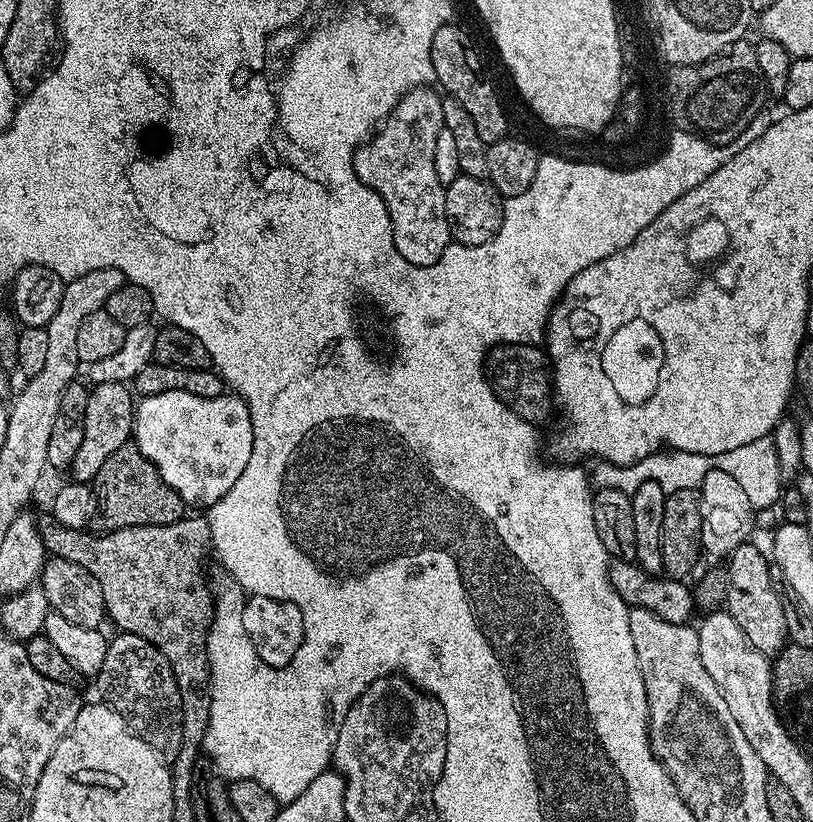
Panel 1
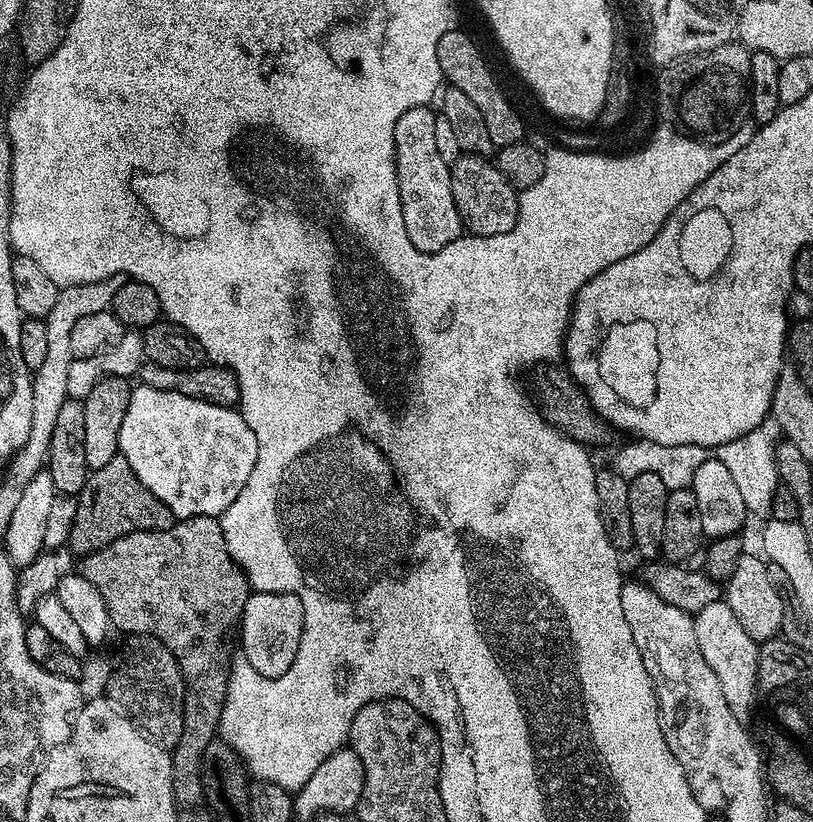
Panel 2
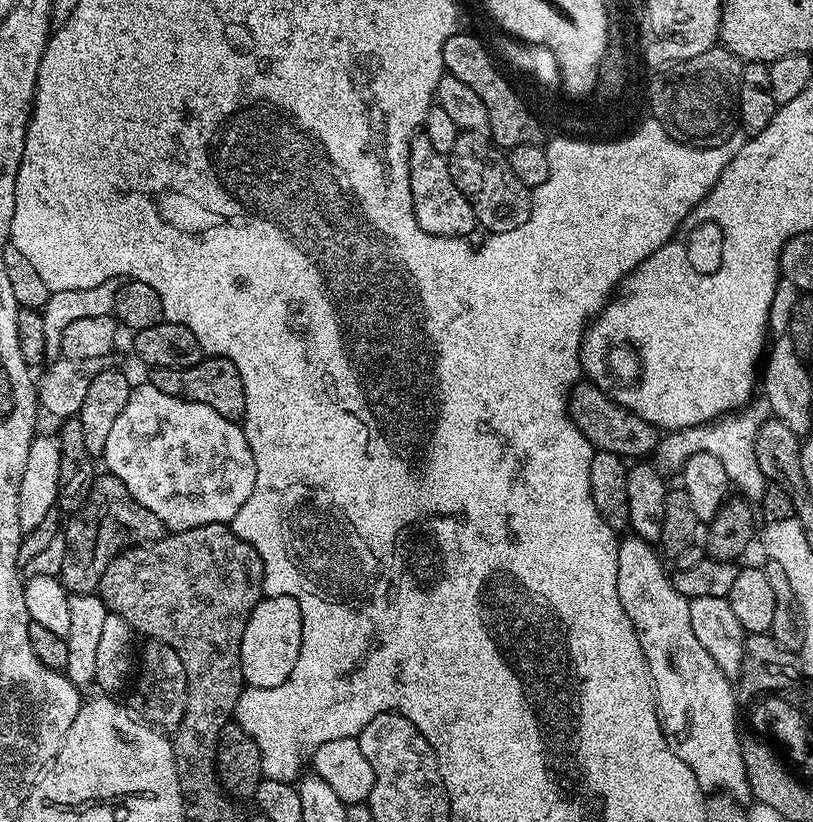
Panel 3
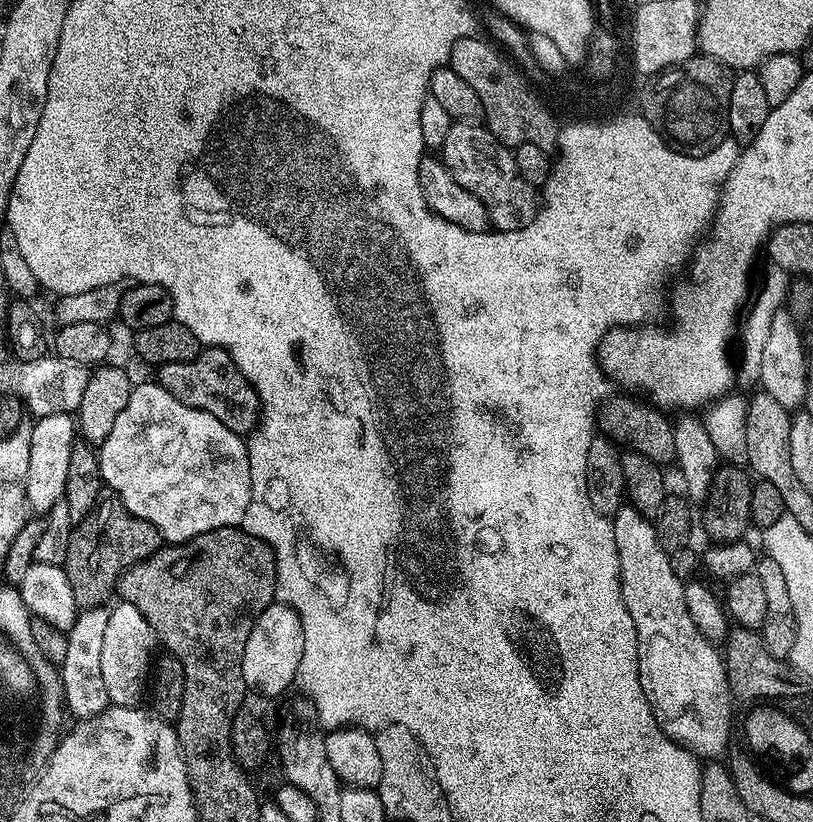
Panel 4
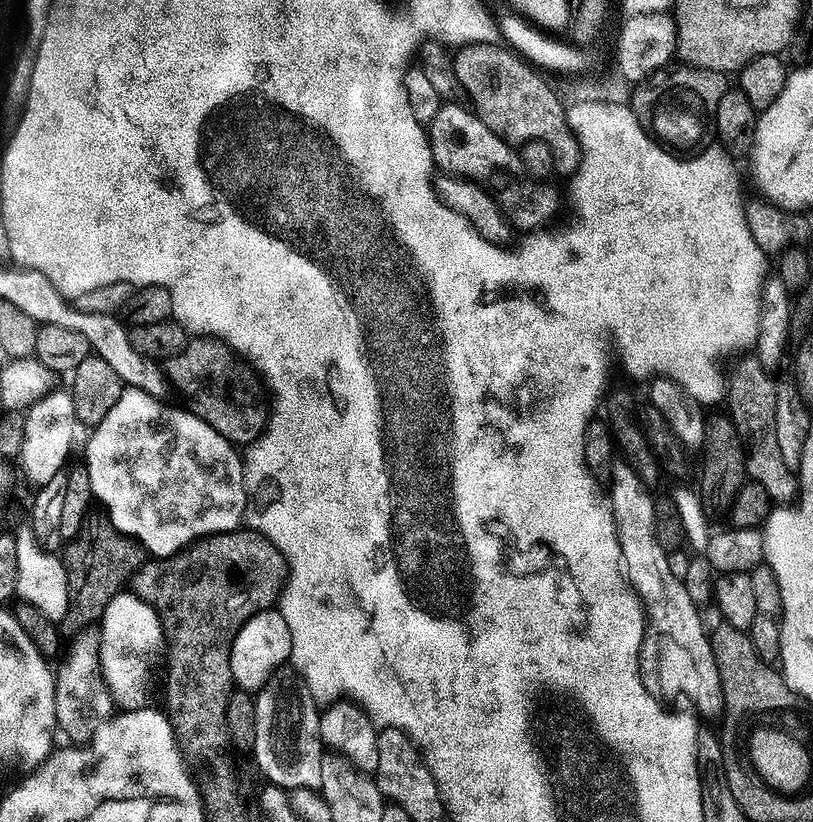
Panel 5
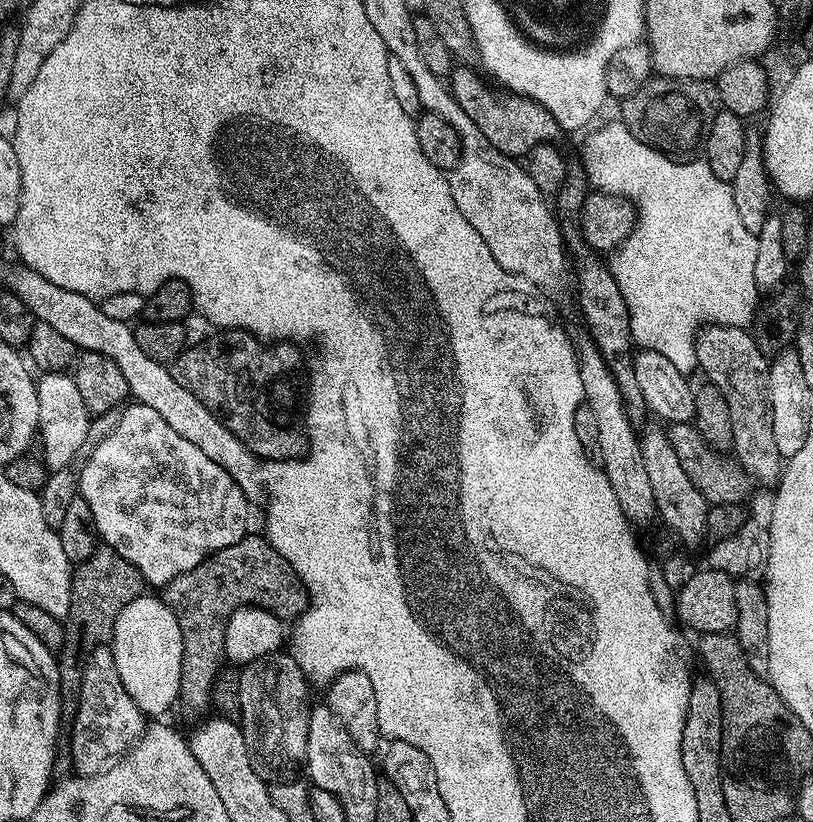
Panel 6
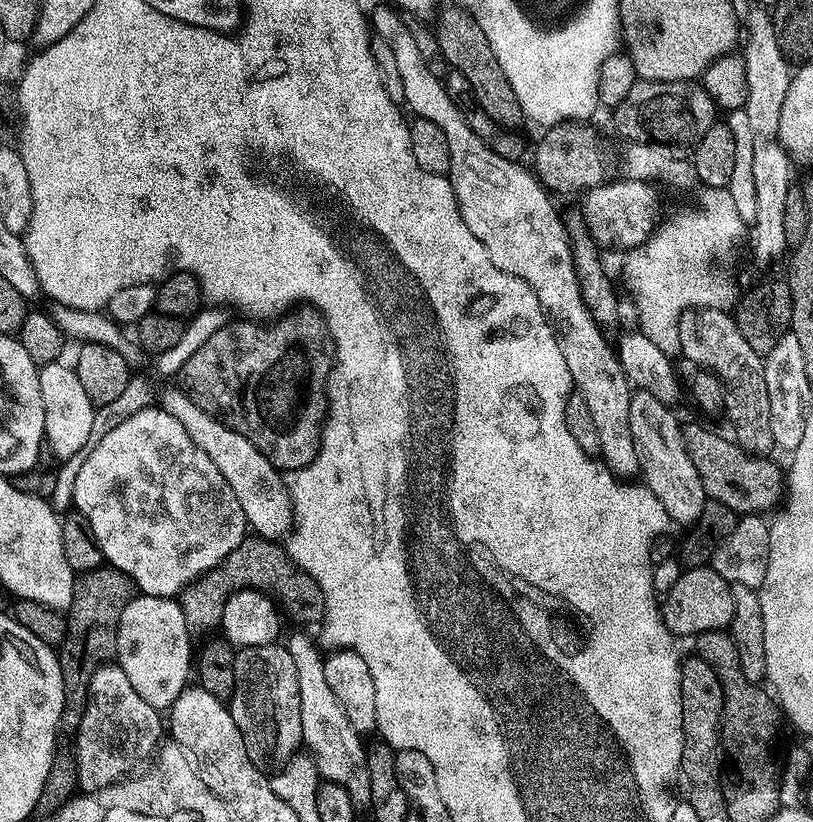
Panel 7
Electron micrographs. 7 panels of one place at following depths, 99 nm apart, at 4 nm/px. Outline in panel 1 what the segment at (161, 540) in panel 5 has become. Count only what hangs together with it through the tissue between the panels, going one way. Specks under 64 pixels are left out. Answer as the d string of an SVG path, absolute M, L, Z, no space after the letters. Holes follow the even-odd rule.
M170 390L166 394L143 397L135 405L134 443L158 470L166 486L175 490L185 505L211 506L224 497L226 490L230 490L238 478L244 476L246 462L250 462L250 450L254 446L254 430L246 402L235 394L202 398L198 394Z

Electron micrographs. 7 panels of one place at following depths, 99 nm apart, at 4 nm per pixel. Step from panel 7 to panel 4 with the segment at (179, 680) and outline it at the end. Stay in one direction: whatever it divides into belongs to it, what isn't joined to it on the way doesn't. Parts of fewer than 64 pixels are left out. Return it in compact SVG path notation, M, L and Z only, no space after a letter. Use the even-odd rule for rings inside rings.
M116 602L110 608L110 622L106 622L106 634L102 638L102 682L106 685L109 705L118 708L138 708L141 707L144 696L144 687L149 687L150 673L154 668L152 651L158 648L156 631L138 614L138 606Z

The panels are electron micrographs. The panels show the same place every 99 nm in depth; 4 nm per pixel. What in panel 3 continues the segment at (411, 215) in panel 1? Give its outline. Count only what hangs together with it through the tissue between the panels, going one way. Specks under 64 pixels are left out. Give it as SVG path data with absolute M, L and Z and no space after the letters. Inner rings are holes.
M424 134L412 137L410 146L410 190L412 191L412 205L414 218L424 232L435 236L471 237L472 231L477 231L476 215L466 202L462 190L454 186L448 169L448 157L431 145L430 138Z

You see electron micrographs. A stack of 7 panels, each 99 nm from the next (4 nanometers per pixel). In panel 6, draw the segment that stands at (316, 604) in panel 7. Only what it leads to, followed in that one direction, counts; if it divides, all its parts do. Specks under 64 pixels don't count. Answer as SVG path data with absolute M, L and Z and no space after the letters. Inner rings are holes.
M244 535L234 546L226 546L213 556L207 556L194 570L186 570L186 574L178 574L178 578L163 585L162 599L176 612L184 635L179 703L192 712L211 705L214 678L226 660L226 626L234 610L264 608L282 622L295 621L308 611L308 591L290 562L286 562L263 535L252 535Z

